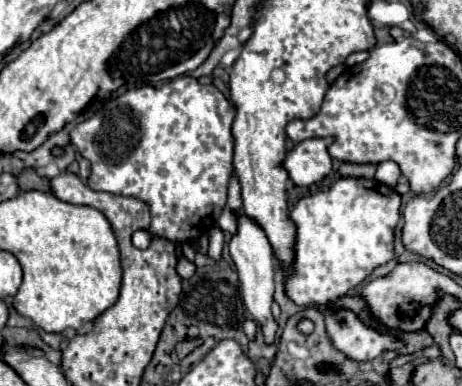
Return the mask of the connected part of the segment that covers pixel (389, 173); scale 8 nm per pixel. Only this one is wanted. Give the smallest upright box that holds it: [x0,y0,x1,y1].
[376,161,400,187]

